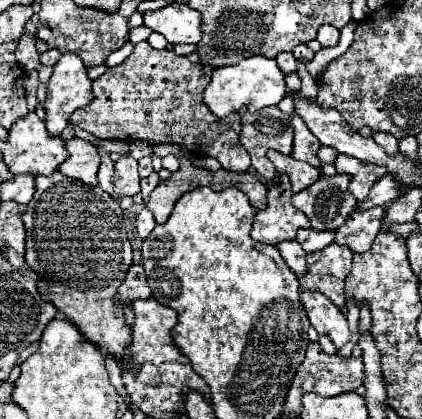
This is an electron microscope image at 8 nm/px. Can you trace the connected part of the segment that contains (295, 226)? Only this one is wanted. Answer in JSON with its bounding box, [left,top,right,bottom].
[251,176,309,244]

